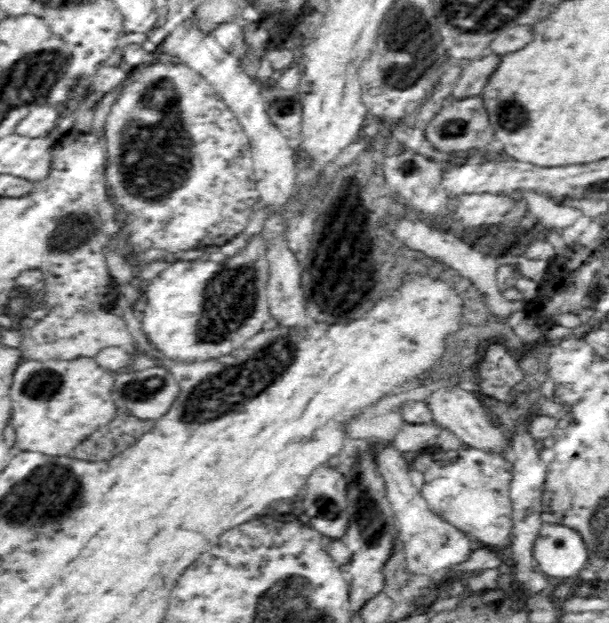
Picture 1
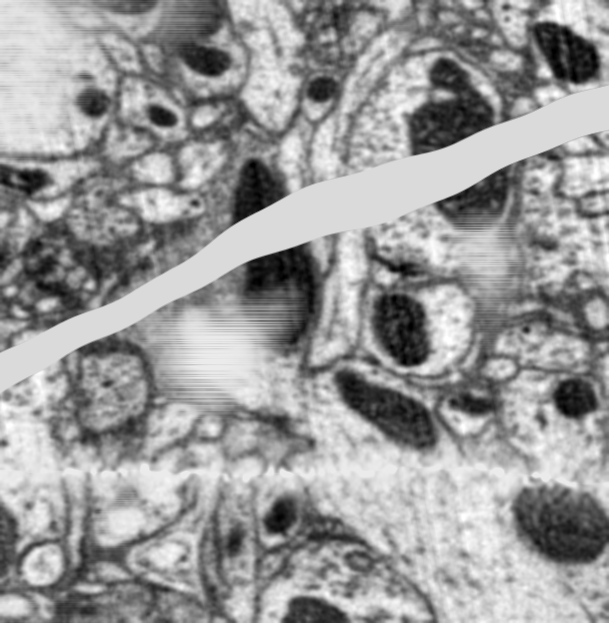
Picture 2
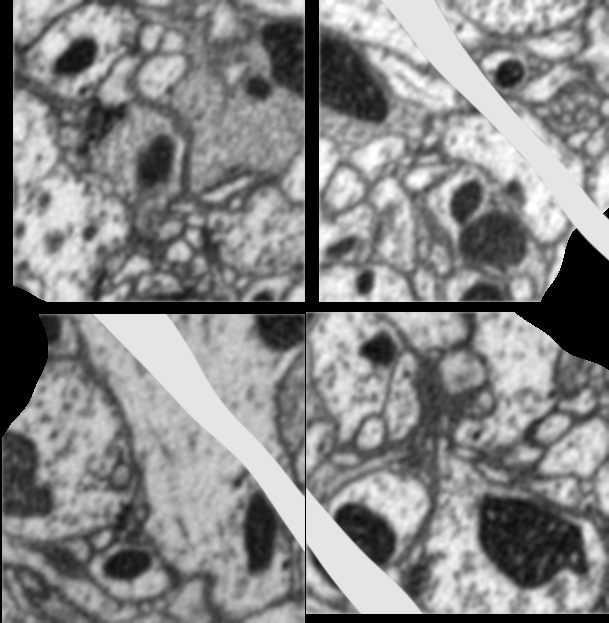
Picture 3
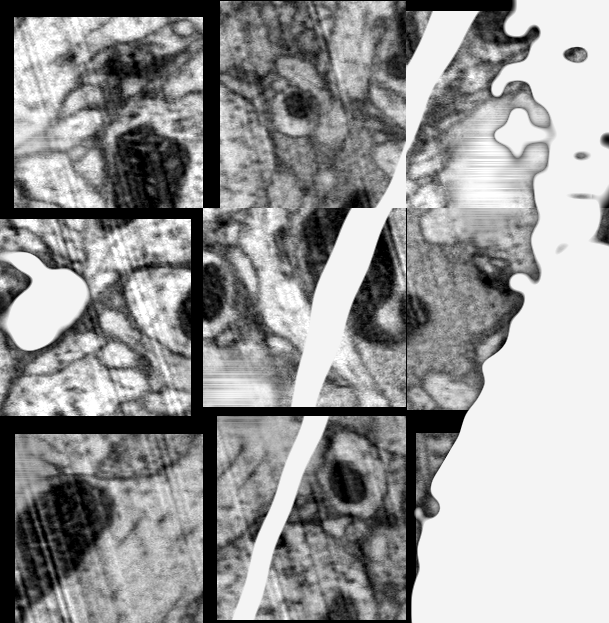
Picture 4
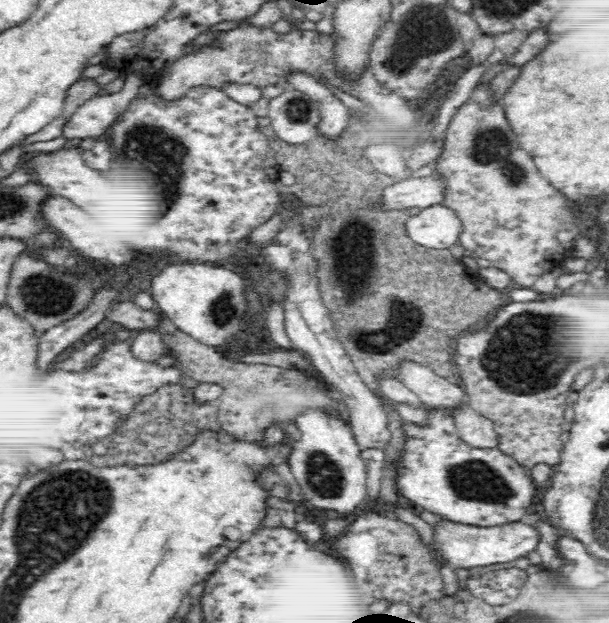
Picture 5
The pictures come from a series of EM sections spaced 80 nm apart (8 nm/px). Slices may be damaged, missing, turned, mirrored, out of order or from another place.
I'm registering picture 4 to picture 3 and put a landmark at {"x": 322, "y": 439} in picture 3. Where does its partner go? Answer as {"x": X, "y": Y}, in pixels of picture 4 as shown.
{"x": 139, "y": 397}

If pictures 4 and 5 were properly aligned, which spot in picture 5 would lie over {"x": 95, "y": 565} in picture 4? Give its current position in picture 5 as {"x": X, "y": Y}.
{"x": 88, "y": 550}

